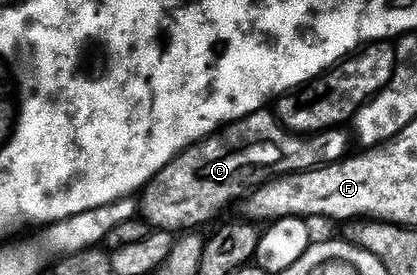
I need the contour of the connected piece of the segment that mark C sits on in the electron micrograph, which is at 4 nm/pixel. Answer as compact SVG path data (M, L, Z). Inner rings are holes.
M264 108L253 112L241 120L222 127L211 137L203 139L202 142L188 146L162 172L156 174L147 183L141 194L142 221L156 231L194 231L199 228L195 226L205 225L237 194L241 193L240 195L242 195L248 188L257 188L276 176L299 174L302 170L315 170L318 166L328 166L334 162L342 162L349 154L345 131L346 129L343 128L332 128L322 133L312 133L310 136L304 136L302 133L292 133L288 130L270 109Z

